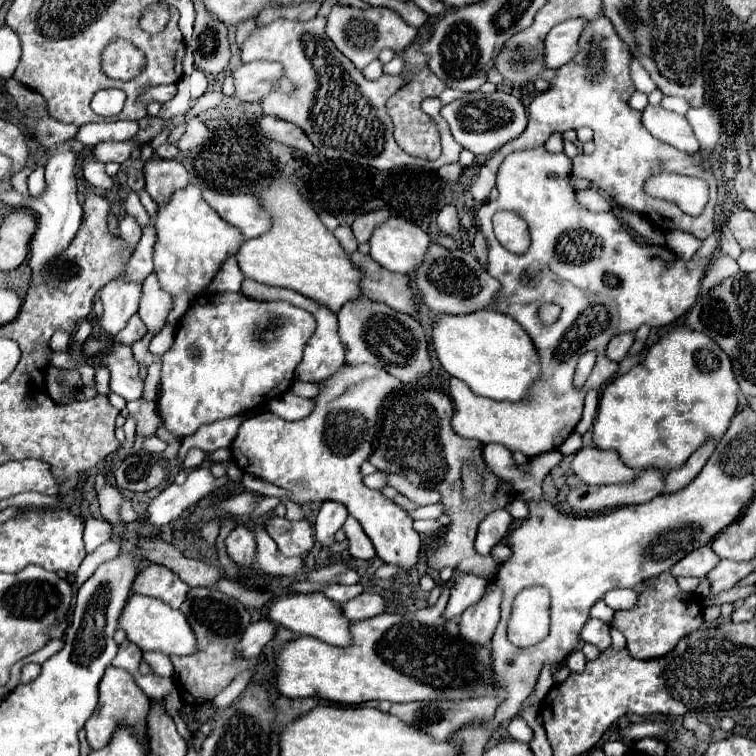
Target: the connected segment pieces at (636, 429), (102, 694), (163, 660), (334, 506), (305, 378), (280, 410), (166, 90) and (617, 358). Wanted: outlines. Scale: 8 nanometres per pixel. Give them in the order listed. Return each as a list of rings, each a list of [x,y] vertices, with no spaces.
[[[679,326],[649,348],[645,360],[633,366],[625,376],[615,378],[601,394],[597,418],[593,424],[593,442],[601,450],[617,450],[631,468],[681,468],[687,458],[707,440],[721,440],[737,410],[737,380],[729,356],[703,332]]]
[[[109,666],[105,670],[105,676],[99,682],[99,704],[95,708],[95,712],[91,714],[91,718],[85,724],[87,730],[87,742],[91,748],[103,748],[111,734],[117,730],[119,724],[125,726],[135,726],[135,730],[143,730],[145,728],[145,718],[149,714],[151,708],[151,700],[137,688],[133,676],[121,668]]]
[[[145,652],[143,660],[151,666],[151,670],[159,676],[171,676],[173,674],[173,664],[167,656],[159,654],[159,652]]]
[[[323,502],[315,520],[315,536],[321,542],[321,546],[329,548],[331,544],[335,544],[333,534],[343,526],[347,516],[347,508],[339,502]]]
[[[303,302],[303,308],[311,310],[317,318],[317,330],[305,346],[303,360],[295,374],[301,382],[323,382],[345,364],[343,344],[337,334],[337,316],[311,302]]]
[[[287,392],[275,400],[269,400],[267,410],[271,410],[273,414],[277,414],[285,420],[301,420],[313,412],[313,406],[315,406],[313,398],[299,398],[295,394]]]
[[[177,84],[171,86],[159,86],[159,88],[147,88],[147,92],[143,92],[143,102],[151,102],[157,100],[159,103],[165,103],[177,94]]]
[[[627,332],[627,334],[619,334],[619,336],[611,338],[611,342],[607,346],[607,358],[611,362],[621,362],[633,344],[633,336],[635,336],[633,332]]]

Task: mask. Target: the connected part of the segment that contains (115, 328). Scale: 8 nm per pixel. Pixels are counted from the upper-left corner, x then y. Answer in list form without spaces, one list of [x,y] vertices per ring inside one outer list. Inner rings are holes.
[[[111,280],[101,290],[101,302],[103,302],[103,318],[99,320],[99,326],[105,332],[119,332],[123,330],[123,324],[139,310],[141,300],[141,284],[129,282],[129,280]]]

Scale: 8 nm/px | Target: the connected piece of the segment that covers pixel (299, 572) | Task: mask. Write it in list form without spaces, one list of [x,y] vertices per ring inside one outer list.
[[[247,524],[249,528],[253,528],[255,536],[257,536],[257,556],[253,566],[257,570],[263,570],[271,576],[291,576],[291,578],[299,578],[305,580],[303,576],[303,558],[285,558],[279,556],[279,550],[275,548],[273,538],[257,524]]]

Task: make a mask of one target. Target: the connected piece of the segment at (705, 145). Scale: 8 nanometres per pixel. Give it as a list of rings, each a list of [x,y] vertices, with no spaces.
[[[709,106],[701,108],[689,108],[687,120],[693,126],[693,132],[697,134],[703,150],[713,150],[717,140],[721,136],[721,124],[715,116],[715,110]]]

